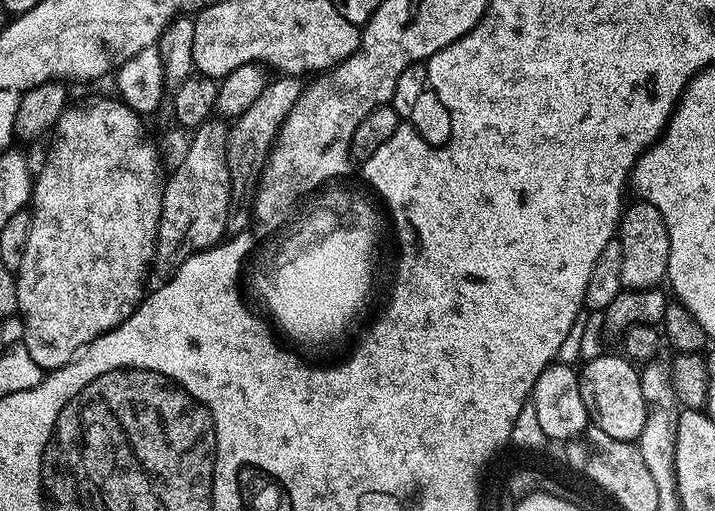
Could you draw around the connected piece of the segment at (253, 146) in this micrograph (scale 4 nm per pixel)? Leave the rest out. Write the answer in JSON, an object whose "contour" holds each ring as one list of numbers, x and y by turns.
{"contour":[[280,74,275,78,277,80,269,79,265,83,262,94,258,94,258,98,254,98,254,103,242,115,231,121,228,128,228,145,225,148,224,161,228,164,233,189,240,190,247,176,259,177,272,150,272,143,276,140,279,124,284,121,286,114,300,97,302,84,297,77]]}

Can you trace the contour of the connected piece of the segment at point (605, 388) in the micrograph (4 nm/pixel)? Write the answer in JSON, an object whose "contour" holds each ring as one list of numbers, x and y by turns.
{"contour":[[605,354,587,361,583,367,584,369,582,367,579,369,578,375,590,397,590,408,594,413,595,427,610,434,610,438,629,442,639,441,642,426,646,426,648,403,646,398,642,398,637,365,623,354,617,354,617,356]]}

